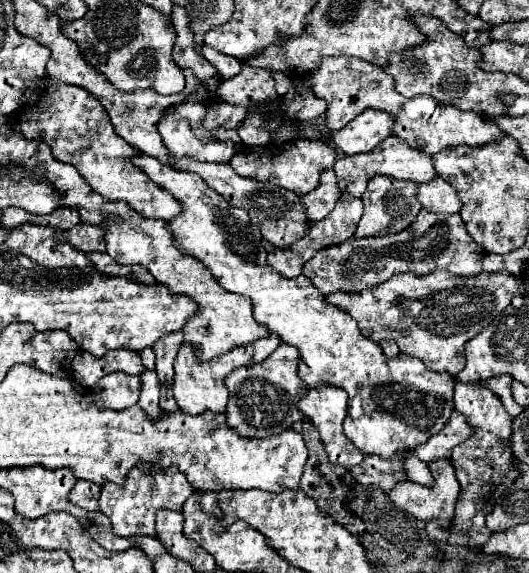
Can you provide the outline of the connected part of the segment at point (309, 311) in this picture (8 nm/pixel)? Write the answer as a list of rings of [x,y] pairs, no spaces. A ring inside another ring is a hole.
[[[145,154],[133,158],[133,164],[183,204],[183,212],[169,222],[175,246],[183,254],[199,258],[227,292],[249,294],[255,312],[253,318],[299,350],[299,378],[305,384],[331,384],[347,392],[349,406],[343,422],[347,438],[365,454],[377,454],[381,458],[405,456],[407,478],[421,486],[433,486],[433,476],[425,462],[409,452],[423,444],[423,440],[429,440],[449,418],[455,378],[427,370],[417,358],[403,354],[387,358],[379,344],[359,332],[357,322],[349,314],[325,302],[325,296],[307,276],[281,278],[267,264],[261,232],[249,222],[249,214],[229,206],[197,174],[173,170]]]

